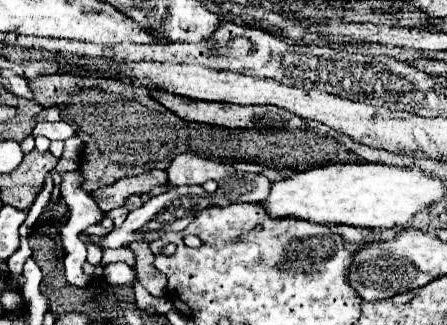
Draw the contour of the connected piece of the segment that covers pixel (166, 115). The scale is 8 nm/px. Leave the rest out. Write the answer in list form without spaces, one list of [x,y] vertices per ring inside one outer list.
[[[52,74],[28,80],[34,100],[42,108],[56,106],[64,122],[76,128],[84,150],[80,154],[80,172],[84,174],[84,190],[92,192],[100,186],[110,186],[120,178],[136,176],[154,168],[166,170],[174,156],[192,152],[196,156],[218,162],[254,162],[274,170],[300,172],[332,162],[360,162],[354,152],[346,150],[334,136],[322,134],[318,128],[296,130],[226,130],[216,126],[192,124],[168,112],[148,96],[146,88],[114,82],[106,78]]]

